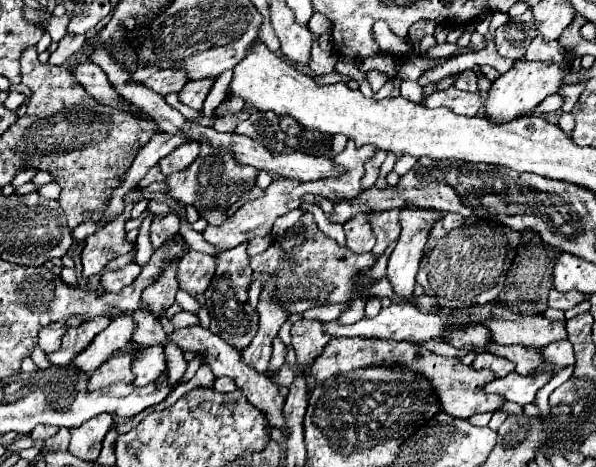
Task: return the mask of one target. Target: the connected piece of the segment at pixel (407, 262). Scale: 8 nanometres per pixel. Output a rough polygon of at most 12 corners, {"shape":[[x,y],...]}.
{"shape":[[400,211],[388,259],[394,293],[412,297],[414,277],[440,213]]}

